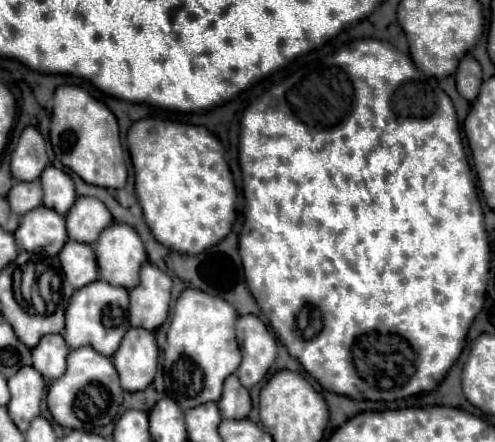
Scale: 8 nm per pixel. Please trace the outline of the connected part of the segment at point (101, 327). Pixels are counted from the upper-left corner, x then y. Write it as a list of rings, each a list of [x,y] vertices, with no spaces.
[[[94,281],[78,289],[72,295],[70,305],[66,309],[66,331],[64,331],[66,345],[70,349],[90,345],[98,349],[98,353],[102,355],[114,355],[126,329],[130,329],[126,305],[128,305],[128,291],[122,287],[114,287],[106,281]]]

